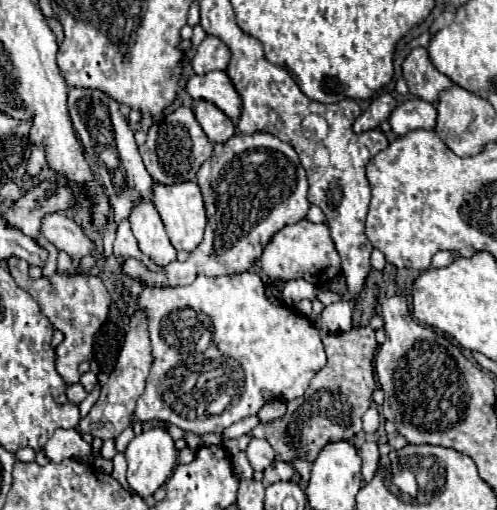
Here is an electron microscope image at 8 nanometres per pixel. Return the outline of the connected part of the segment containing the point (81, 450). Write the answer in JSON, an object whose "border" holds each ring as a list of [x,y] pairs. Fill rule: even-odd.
{"border":[[[55,430],[53,436],[47,440],[47,444],[43,448],[39,448],[45,452],[45,456],[51,462],[61,462],[65,458],[83,458],[91,452],[91,444],[87,444],[79,432],[75,430]]]}

